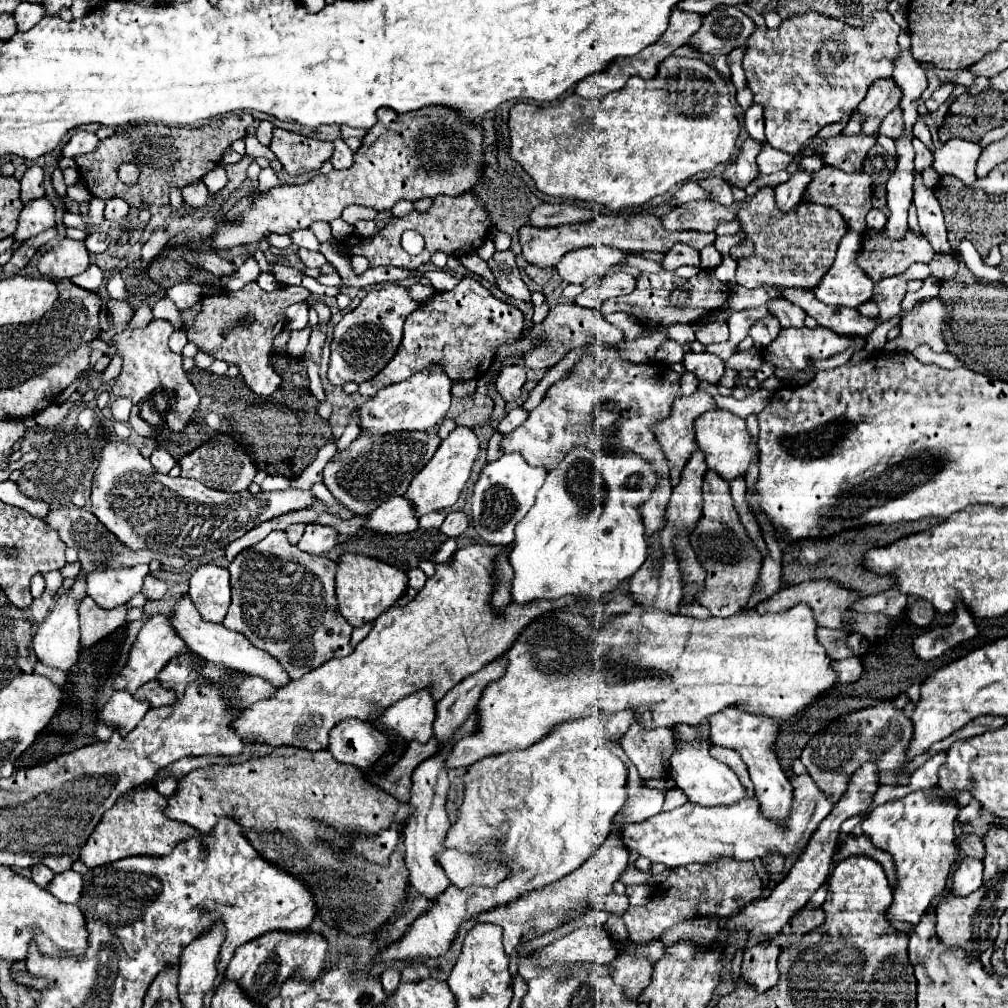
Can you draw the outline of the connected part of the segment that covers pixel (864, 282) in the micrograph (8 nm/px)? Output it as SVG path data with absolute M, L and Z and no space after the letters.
M848 231L842 237L836 261L832 263L830 271L822 277L822 281L814 289L820 301L828 305L858 309L860 303L872 297L874 281L854 261L856 251L860 249L860 241L862 241L862 235L854 231Z

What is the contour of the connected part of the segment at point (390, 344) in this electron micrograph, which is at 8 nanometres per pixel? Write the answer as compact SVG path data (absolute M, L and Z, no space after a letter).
M388 285L368 291L360 305L348 311L334 327L328 379L338 387L344 381L364 383L372 379L396 355L398 345L402 341L404 319L418 307L420 303L412 297L410 287L404 285Z

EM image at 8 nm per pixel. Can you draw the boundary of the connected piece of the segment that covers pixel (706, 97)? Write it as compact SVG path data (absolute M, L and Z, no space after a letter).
M674 55L670 59L678 61L678 65L668 69L664 61L656 77L646 81L634 75L622 89L608 93L602 99L582 99L572 93L550 105L516 103L510 109L508 119L512 141L510 157L524 167L542 193L594 201L612 211L640 207L652 197L668 193L676 183L682 183L696 173L712 171L736 151L736 139L740 133L738 111L726 93L726 81L712 65L702 59Z

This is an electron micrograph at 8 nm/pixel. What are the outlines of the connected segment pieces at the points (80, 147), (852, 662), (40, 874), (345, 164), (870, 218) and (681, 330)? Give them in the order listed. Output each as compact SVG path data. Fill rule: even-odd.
M76 131L70 141L64 145L62 155L64 157L76 157L82 153L90 153L92 149L96 149L100 143L98 135L94 131Z
M850 657L850 659L834 661L834 671L836 671L840 683L856 683L864 673L864 665L862 665L860 657Z
M34 865L34 867L30 867L30 871L32 871L34 883L40 885L40 887L44 887L44 889L46 889L46 885L50 883L50 879L54 877L54 873L52 873L46 865Z
M334 139L334 155L330 157L334 169L348 169L354 161L352 161L352 149L344 143L344 139Z
M870 209L866 215L866 223L870 229L882 229L886 225L886 215L878 209Z
M674 324L668 327L667 334L669 338L678 343L692 343L694 341L694 333L692 333L689 324Z

